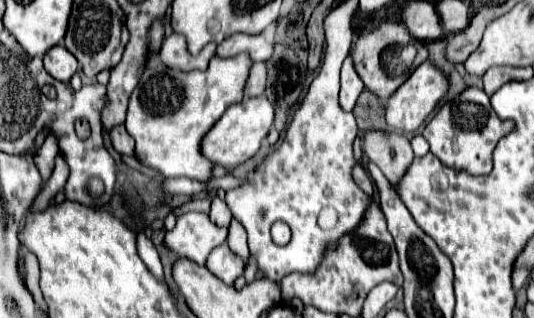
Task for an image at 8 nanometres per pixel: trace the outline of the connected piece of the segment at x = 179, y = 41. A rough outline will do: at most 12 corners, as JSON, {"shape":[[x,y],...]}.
{"shape":[[181,34],[165,36],[159,60],[183,72],[205,70],[217,44],[197,56],[185,52]]}

